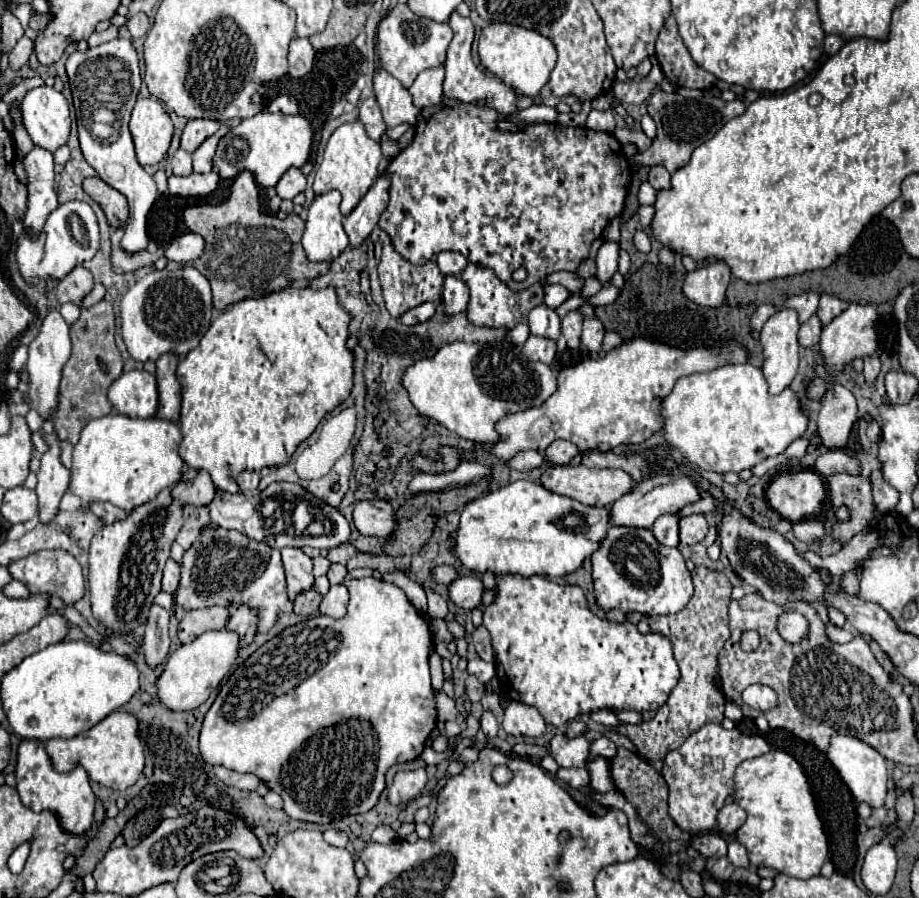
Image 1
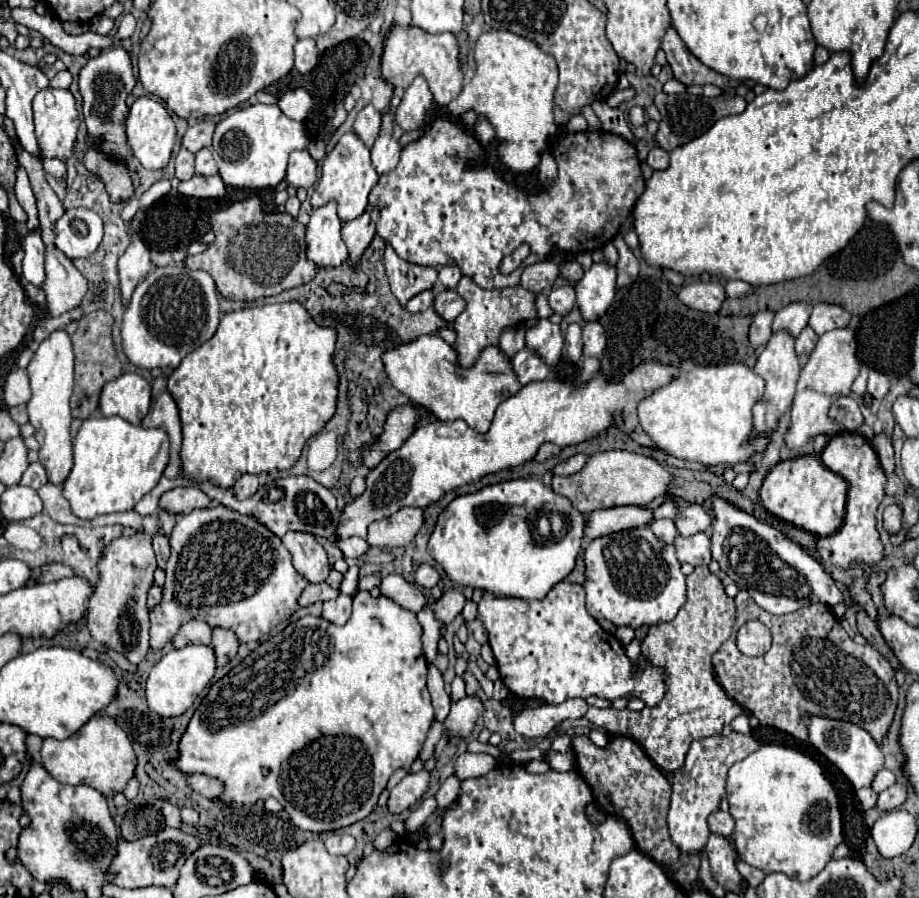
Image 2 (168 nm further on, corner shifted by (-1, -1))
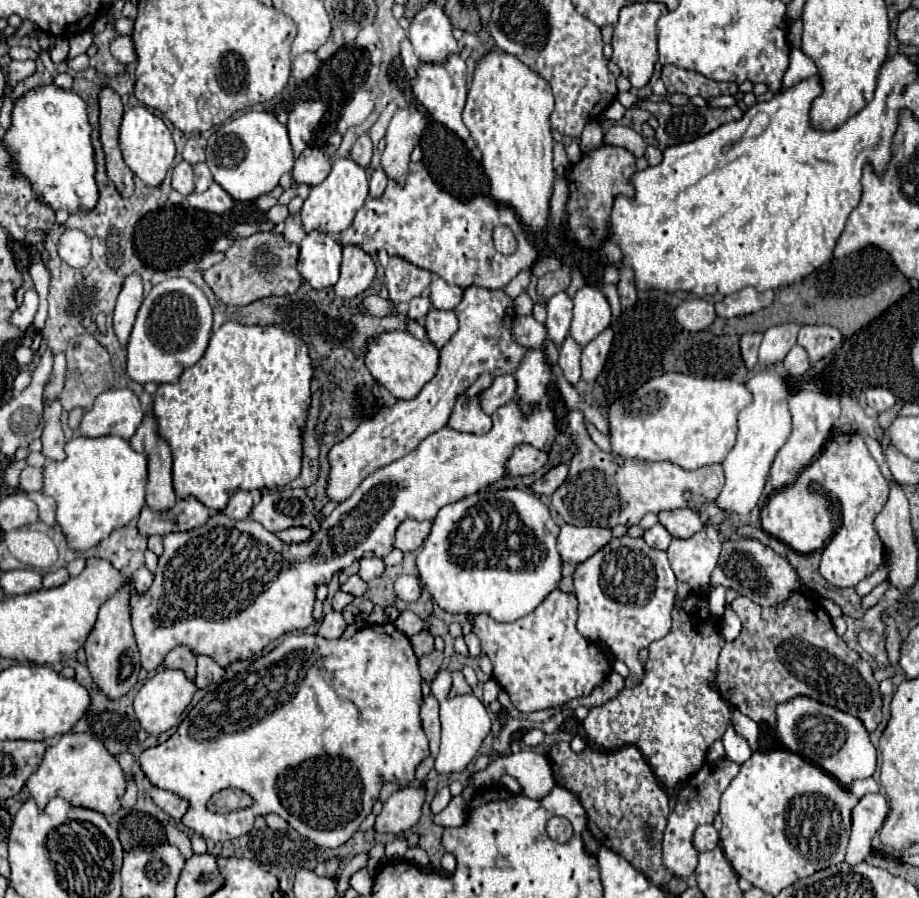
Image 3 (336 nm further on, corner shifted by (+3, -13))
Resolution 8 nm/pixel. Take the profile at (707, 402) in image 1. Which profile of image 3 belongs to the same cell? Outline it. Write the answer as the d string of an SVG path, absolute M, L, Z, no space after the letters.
M664 373L660 377L654 377L632 395L624 395L608 407L608 419L612 425L612 455L618 463L622 463L622 459L668 461L688 471L722 463L736 443L736 417L750 399L750 391L732 379L706 379L684 373Z

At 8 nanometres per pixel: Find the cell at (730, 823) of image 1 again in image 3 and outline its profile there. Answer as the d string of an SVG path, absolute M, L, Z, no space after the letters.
M700 825L694 831L694 845L698 851L710 851L718 847L718 843L720 843L720 835L714 829L714 825Z

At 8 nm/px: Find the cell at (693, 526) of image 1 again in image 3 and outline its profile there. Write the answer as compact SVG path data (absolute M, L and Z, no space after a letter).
M692 509L662 511L662 513L658 513L658 519L668 529L668 533L678 539L690 539L694 533L704 529L700 515Z

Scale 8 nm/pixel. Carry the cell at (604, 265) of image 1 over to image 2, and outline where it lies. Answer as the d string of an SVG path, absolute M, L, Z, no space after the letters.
M606 261L594 263L576 283L576 301L584 321L600 319L616 295L616 269Z

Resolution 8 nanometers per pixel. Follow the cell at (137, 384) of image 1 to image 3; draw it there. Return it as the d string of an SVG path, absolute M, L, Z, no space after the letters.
M110 389L96 397L94 407L84 413L80 423L80 435L102 437L102 435L122 435L130 439L138 425L142 423L144 411L140 399L130 389Z

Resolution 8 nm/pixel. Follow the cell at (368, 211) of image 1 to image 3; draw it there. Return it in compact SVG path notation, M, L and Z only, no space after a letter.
M344 245L344 259L340 269L340 279L334 285L334 293L338 297L352 299L366 291L376 275L376 267L372 257L360 245Z

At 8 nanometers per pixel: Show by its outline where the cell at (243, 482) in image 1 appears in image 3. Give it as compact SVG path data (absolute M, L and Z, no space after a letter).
M236 491L230 501L228 501L228 507L224 509L224 513L238 521L238 519L246 519L250 515L250 509L252 509L252 495L248 491Z

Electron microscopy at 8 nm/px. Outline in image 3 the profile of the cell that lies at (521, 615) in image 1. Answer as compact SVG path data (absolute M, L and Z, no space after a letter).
M560 589L552 591L530 615L512 623L498 623L482 615L476 617L472 631L494 665L494 679L510 695L518 711L532 713L588 697L610 675L610 659L596 643L578 633L576 621L578 599L574 593L562 593Z

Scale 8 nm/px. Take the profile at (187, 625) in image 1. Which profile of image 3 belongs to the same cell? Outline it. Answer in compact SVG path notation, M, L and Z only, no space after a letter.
M176 647L172 649L166 659L164 659L164 665L168 669L182 669L186 671L186 675L194 677L196 675L196 655L188 649L188 647Z

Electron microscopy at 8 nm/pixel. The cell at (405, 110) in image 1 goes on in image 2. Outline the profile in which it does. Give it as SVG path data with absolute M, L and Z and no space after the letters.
M394 97L392 105L390 105L390 113L386 113L382 117L382 131L380 137L376 139L374 147L372 147L372 165L378 171L378 175L390 173L394 171L394 167L398 165L400 159L400 151L402 147L398 145L396 139L392 139L392 125L394 125L394 111L398 107L400 99Z

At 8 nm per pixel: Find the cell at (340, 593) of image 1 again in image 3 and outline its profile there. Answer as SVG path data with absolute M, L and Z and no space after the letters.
M330 611L322 619L320 629L318 629L318 635L322 635L324 639L338 639L338 637L342 637L344 631L346 631L346 621L344 621L342 613Z

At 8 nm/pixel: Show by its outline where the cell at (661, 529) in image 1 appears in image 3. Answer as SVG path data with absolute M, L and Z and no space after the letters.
M658 523L658 525L654 525L652 529L648 529L648 531L644 533L644 541L646 541L650 547L654 547L654 549L666 551L668 545L670 545L670 533Z

